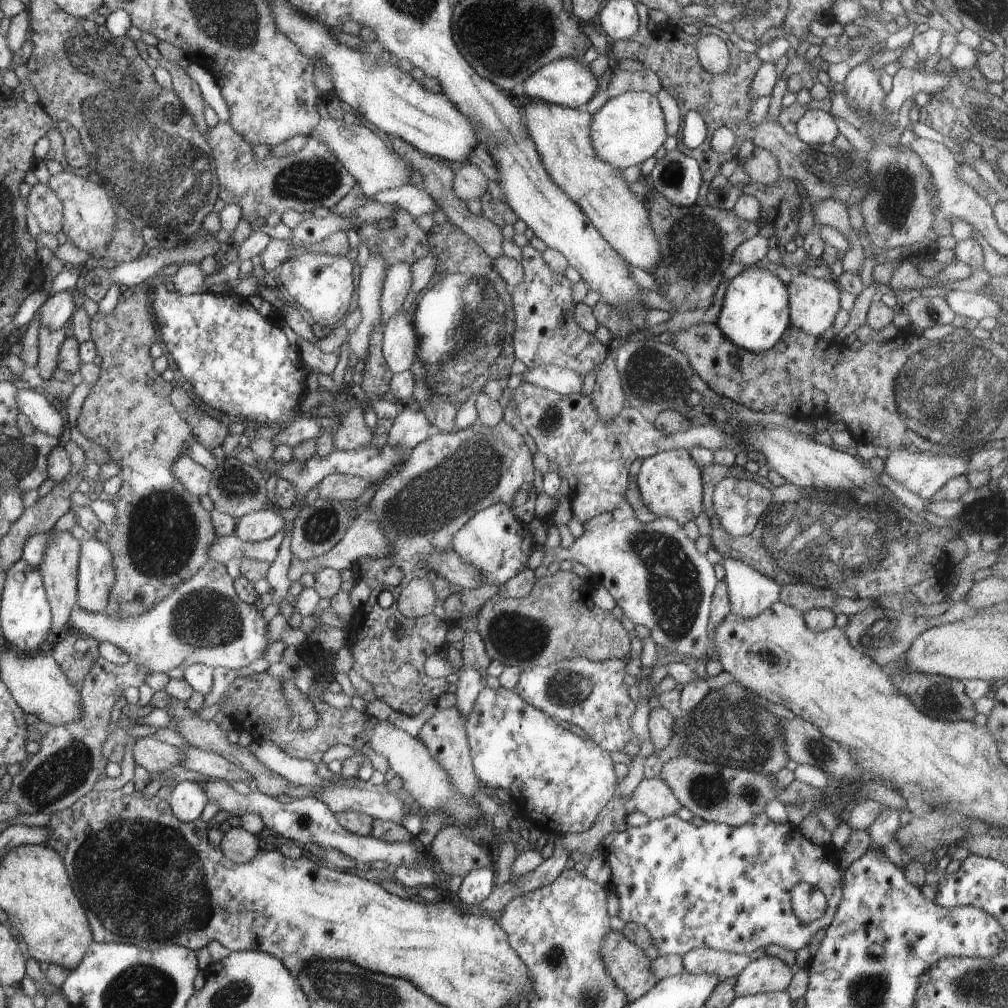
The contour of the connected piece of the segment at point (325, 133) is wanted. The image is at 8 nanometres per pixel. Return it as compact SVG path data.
M322 119L310 135L318 137L329 146L329 149L343 163L343 166L347 167L347 170L355 178L355 182L358 182L368 198L372 198L377 192L412 184L413 168L404 158L388 149L382 139L370 128L364 127L364 124L351 125L342 119Z

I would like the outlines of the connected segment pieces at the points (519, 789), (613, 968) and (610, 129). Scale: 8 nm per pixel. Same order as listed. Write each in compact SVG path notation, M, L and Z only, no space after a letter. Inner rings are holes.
M484 686L477 694L465 727L472 764L479 782L494 791L500 788L508 790L525 818L543 832L563 836L587 831L614 796L619 782L610 753L592 739L580 737L563 728L545 712L520 698L514 690Z
M622 931L608 932L601 942L600 956L612 980L627 994L629 1003L643 996L659 980L650 972L645 950L629 942Z
M631 91L610 98L596 114L592 115L590 126L592 148L598 158L623 170L628 166L642 165L656 154L668 138L665 116L657 100L648 92Z

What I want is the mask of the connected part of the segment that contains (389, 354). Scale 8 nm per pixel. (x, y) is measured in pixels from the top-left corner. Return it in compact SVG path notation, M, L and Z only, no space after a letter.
M412 310L396 313L383 327L382 352L393 373L408 371L416 360L419 338L413 327Z

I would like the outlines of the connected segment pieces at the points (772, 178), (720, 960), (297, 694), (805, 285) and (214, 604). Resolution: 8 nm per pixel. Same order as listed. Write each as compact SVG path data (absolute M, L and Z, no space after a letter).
M753 147L752 154L744 160L744 172L750 176L752 183L766 186L776 184L782 176L778 158L760 147Z
M708 947L692 949L681 957L686 972L717 974L721 980L737 977L751 961L749 955L721 953Z
M281 679L282 690L291 707L290 728L292 731L309 731L319 722L319 716L308 693L302 692L290 680Z
M794 271L793 279L787 286L790 292L790 324L792 326L814 336L822 335L825 330L833 326L835 316L841 309L840 292L834 277L820 279Z
M212 559L203 568L177 586L163 601L154 605L148 612L138 616L113 617L104 613L91 613L84 610L78 603L71 610L69 631L76 630L92 637L98 643L110 642L128 654L130 661L147 667L149 672L165 672L180 666L182 669L192 665L206 665L209 667L224 666L224 668L244 668L258 658L263 658L270 641L266 636L266 624L260 612L252 605L245 603L236 596L232 588L232 578L226 572L224 563Z

